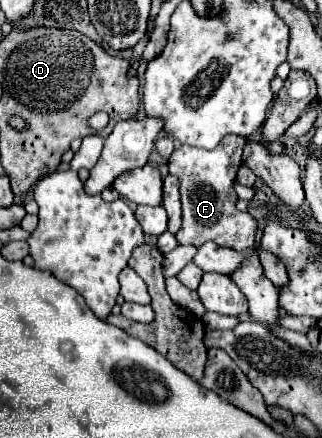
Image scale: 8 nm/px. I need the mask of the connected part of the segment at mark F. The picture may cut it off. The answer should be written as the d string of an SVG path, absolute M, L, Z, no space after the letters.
M229 134L217 148L203 150L181 144L173 150L169 158L169 172L179 176L181 180L181 202L183 202L183 226L177 232L179 244L201 246L207 240L213 240L219 246L247 250L255 248L255 230L257 222L247 212L237 212L235 202L237 194L233 190L233 182L237 176L237 168L241 166L245 138Z

